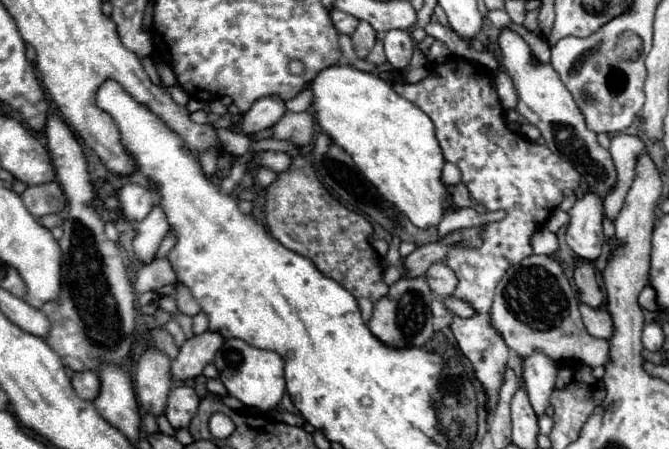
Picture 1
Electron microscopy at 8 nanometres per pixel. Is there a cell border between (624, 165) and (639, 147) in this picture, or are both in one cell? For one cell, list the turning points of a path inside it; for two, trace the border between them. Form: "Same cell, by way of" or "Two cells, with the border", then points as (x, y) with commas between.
Same cell, by way of (625, 151)

